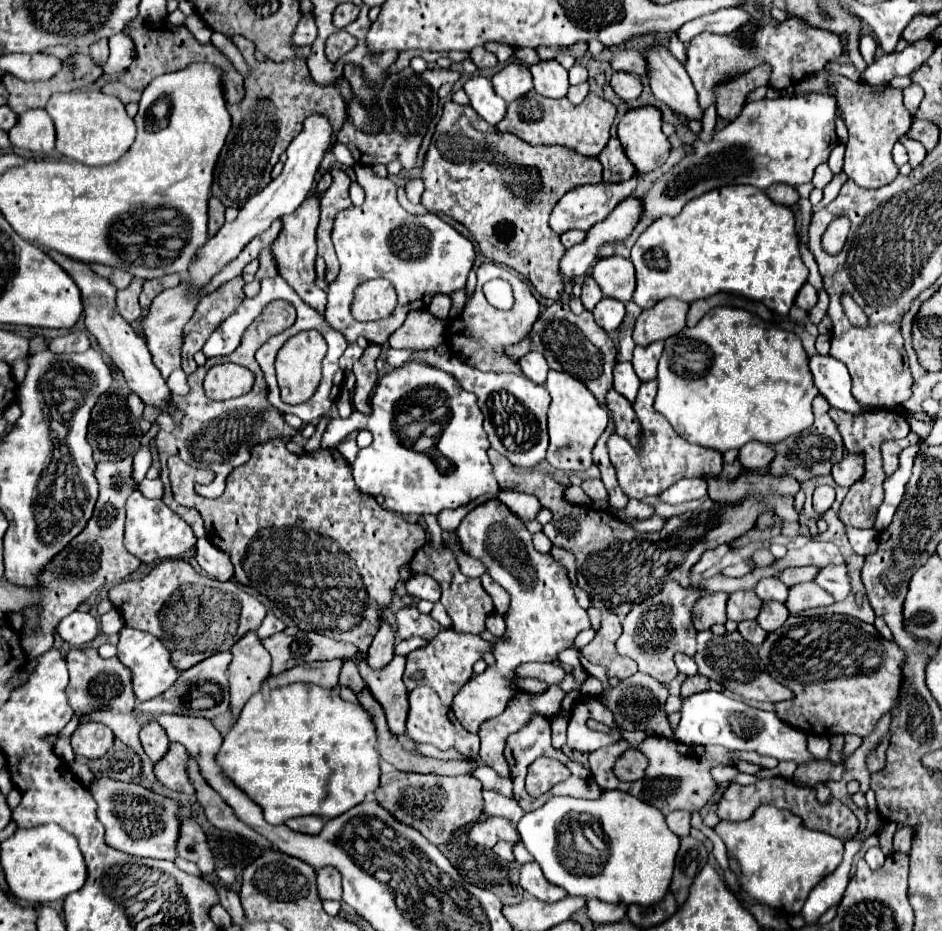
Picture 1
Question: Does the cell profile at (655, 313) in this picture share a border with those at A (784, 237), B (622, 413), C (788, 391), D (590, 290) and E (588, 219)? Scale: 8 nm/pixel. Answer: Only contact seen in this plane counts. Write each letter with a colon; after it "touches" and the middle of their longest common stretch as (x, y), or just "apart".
A: touches (664, 299)
B: apart
C: touches (676, 333)
D: apart
E: apart

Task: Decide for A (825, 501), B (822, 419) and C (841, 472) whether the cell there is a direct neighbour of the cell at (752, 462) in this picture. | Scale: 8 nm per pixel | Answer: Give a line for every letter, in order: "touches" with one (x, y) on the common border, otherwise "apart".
A: apart
B: touches (772, 456)
C: apart

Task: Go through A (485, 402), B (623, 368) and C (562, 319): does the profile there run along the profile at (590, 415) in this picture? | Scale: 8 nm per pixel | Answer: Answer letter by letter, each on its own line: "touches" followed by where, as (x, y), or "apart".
A: touches (546, 420)
B: apart
C: touches (580, 382)

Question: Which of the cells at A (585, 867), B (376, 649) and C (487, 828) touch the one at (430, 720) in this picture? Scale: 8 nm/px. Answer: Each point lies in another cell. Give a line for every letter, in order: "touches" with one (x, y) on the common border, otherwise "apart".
A: apart
B: apart
C: apart

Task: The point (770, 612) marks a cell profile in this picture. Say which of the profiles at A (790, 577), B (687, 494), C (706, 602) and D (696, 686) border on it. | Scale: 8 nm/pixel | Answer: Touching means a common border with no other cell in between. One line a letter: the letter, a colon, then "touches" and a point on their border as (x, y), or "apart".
A: apart
B: apart
C: apart
D: apart

